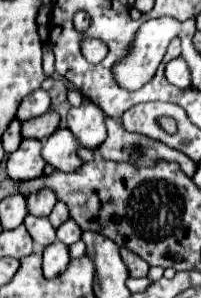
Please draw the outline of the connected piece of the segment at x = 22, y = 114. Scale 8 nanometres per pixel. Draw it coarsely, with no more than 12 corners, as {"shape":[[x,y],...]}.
{"shape":[[38,89],[20,103],[16,117],[28,121],[50,109],[50,95]]}

